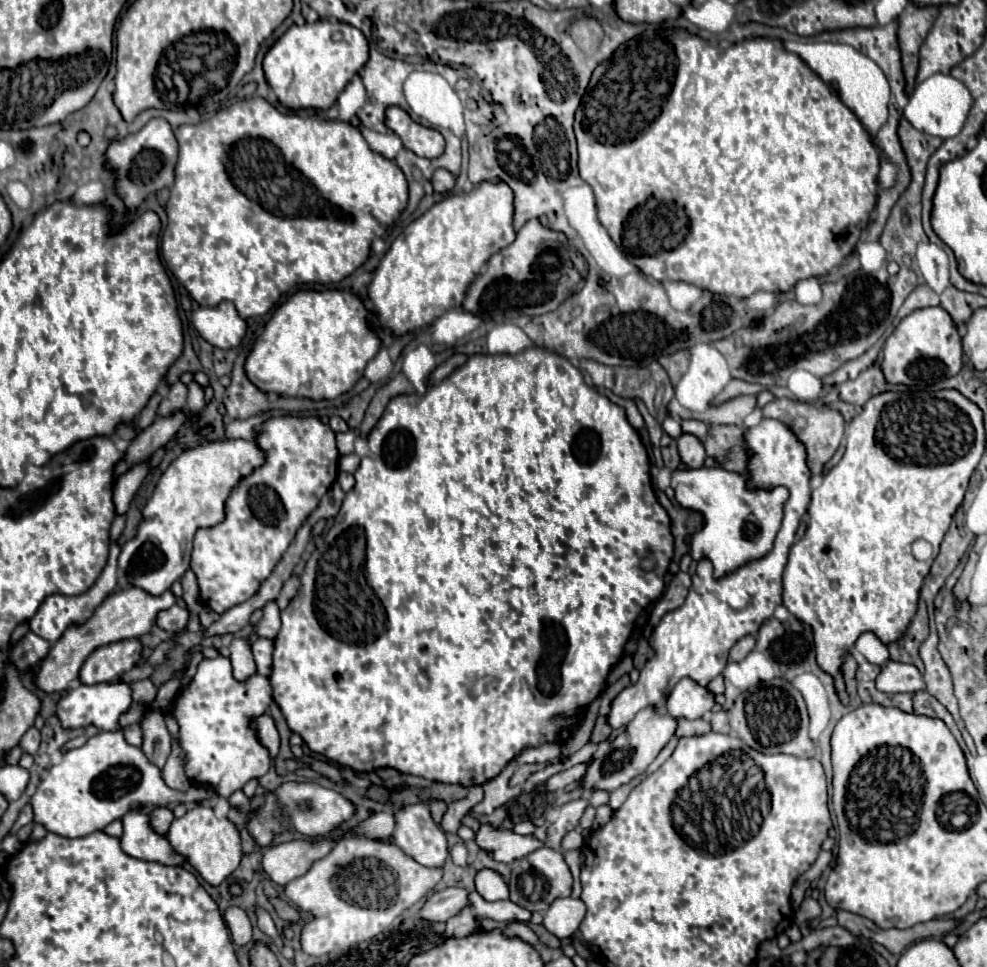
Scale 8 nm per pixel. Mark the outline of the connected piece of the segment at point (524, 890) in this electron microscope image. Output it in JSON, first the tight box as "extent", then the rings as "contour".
{"extent":[508,846,572,912],"contour":[[[542,846],[534,852],[530,852],[526,858],[516,860],[514,864],[510,864],[510,880],[508,880],[508,888],[510,888],[510,900],[522,908],[528,908],[530,912],[544,912],[548,910],[548,906],[556,900],[556,898],[564,898],[570,896],[572,890],[572,876],[570,870],[564,862],[562,852],[552,850],[548,846]]]}

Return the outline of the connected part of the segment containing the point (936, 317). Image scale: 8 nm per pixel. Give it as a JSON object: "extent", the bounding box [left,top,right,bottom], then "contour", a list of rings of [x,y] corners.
{"extent":[882,306,962,384],"contour":[[[936,306],[936,308],[920,308],[902,318],[898,328],[888,336],[884,348],[882,370],[888,382],[898,384],[930,384],[932,380],[942,380],[958,374],[962,368],[962,340],[952,322],[950,314]]]}

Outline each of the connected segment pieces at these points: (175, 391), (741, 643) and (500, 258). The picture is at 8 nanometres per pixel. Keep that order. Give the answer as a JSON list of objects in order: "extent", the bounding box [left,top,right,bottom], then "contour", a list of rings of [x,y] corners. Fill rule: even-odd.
[{"extent":[158,382,188,416],"contour":[[[174,382],[166,394],[166,398],[160,402],[158,406],[158,416],[168,416],[168,414],[174,414],[178,410],[182,410],[186,406],[186,394],[188,394],[188,388],[182,384],[182,382]]]},{"extent":[730,636,754,662],"contour":[[[744,636],[744,638],[740,638],[734,646],[732,646],[732,650],[730,650],[730,660],[732,662],[736,662],[736,660],[742,660],[750,650],[754,650],[754,636]]]},{"extent":[462,220,588,324],"contour":[[[530,220],[518,230],[510,246],[490,256],[486,272],[470,284],[462,306],[472,314],[490,316],[496,324],[508,322],[520,314],[546,314],[576,294],[584,286],[586,274],[588,264],[566,234],[542,226],[540,220]]]}]

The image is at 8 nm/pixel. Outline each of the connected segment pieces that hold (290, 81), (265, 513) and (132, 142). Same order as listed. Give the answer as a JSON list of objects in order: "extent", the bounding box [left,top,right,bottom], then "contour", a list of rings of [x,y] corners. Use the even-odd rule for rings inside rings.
[{"extent":[264,20,368,108],"contour":[[[318,20],[314,24],[290,26],[266,52],[264,74],[278,100],[286,108],[330,108],[352,76],[368,60],[364,34],[338,20]]]},{"extent":[190,416,338,614],"contour":[[[276,416],[254,430],[254,442],[264,450],[264,464],[232,488],[224,504],[224,520],[210,528],[198,528],[194,536],[190,568],[198,576],[202,604],[218,614],[258,592],[306,516],[338,476],[336,438],[318,416]]]},{"extent":[106,118,178,212],"contour":[[[152,118],[140,132],[126,136],[124,140],[114,140],[106,152],[108,164],[118,172],[116,188],[124,198],[130,212],[134,212],[148,194],[156,194],[164,186],[174,182],[174,166],[178,160],[178,142],[174,138],[172,126],[164,118]]]}]

